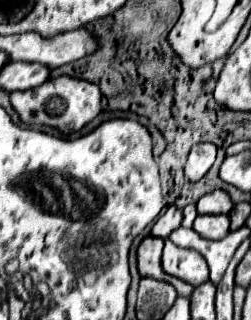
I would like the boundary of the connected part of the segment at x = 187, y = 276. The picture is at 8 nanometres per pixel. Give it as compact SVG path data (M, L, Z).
M168 238L164 240L164 252L162 252L162 268L192 286L200 286L208 280L206 272L206 260L198 256L198 252L190 252L184 248L178 248Z

